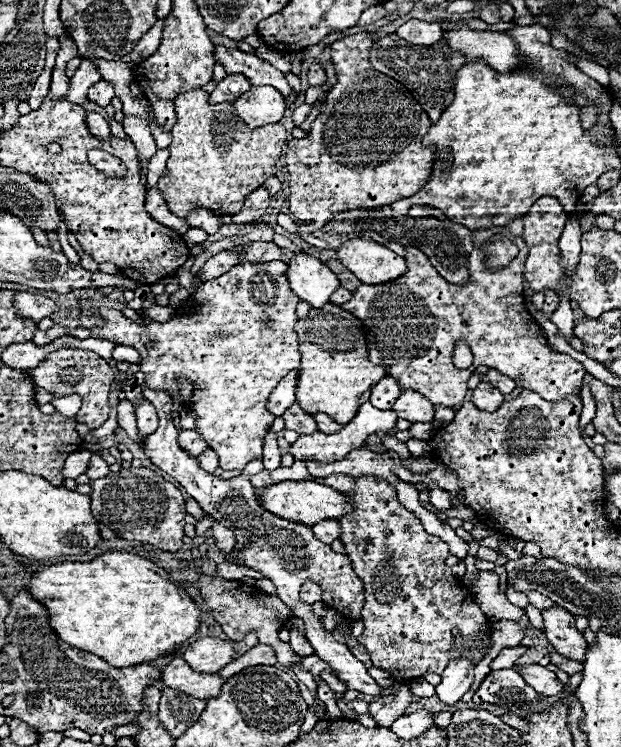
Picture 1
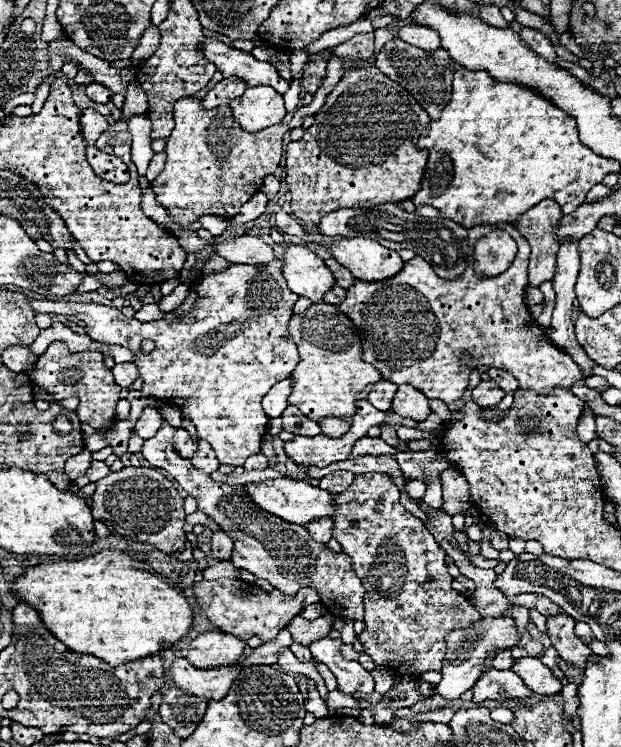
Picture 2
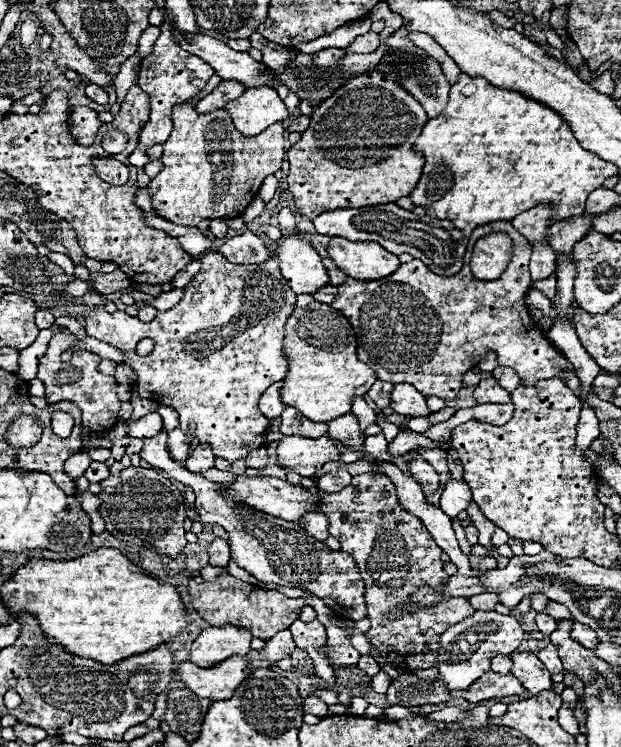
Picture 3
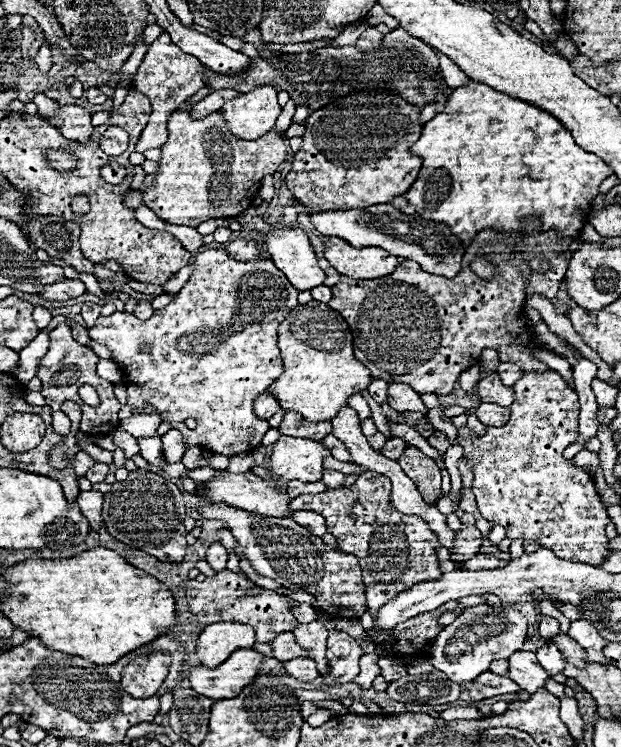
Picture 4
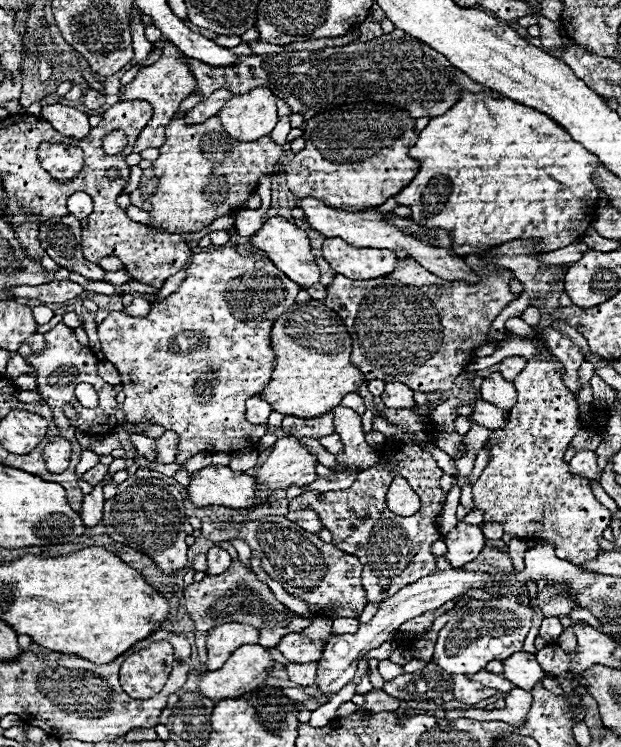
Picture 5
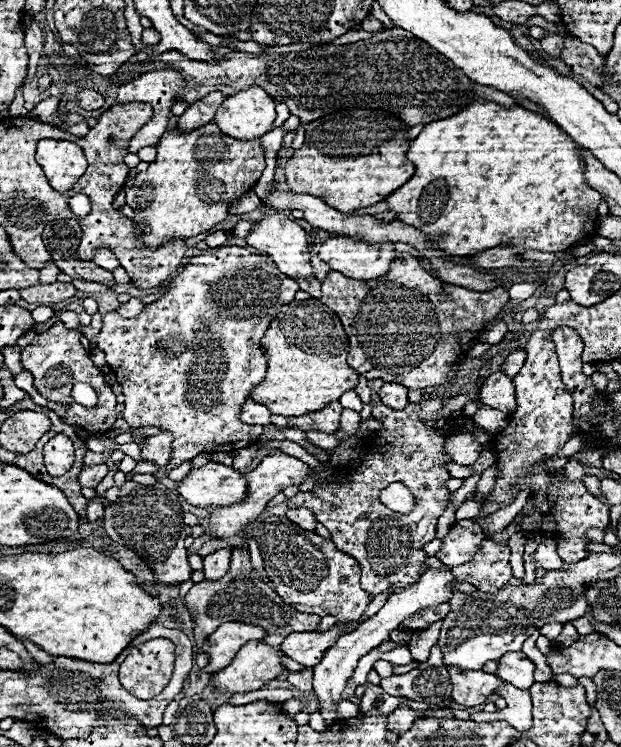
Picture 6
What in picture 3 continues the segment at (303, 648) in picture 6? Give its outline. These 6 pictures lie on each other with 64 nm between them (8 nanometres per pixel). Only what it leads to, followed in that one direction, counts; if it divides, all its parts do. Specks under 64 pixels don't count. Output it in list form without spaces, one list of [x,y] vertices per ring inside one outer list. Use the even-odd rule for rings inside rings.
[[[286,629],[276,634],[274,638],[266,640],[266,646],[258,650],[258,658],[268,662],[278,662],[280,658],[292,654],[292,650],[294,650],[294,640],[290,630]]]

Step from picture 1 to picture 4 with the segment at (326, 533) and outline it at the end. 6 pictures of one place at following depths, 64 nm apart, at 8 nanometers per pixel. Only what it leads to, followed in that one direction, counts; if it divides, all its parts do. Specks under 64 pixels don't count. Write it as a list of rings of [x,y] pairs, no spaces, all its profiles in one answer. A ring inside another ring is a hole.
[[[296,510],[296,514],[292,514],[292,520],[296,520],[300,526],[304,526],[314,536],[322,538],[326,534],[326,522],[324,522],[324,518],[320,514],[312,512],[312,510]]]

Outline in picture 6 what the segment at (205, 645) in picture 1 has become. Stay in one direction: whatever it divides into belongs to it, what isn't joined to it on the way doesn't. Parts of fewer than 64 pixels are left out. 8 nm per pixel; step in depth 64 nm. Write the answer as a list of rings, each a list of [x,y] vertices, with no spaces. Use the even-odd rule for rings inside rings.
[[[226,622],[216,632],[208,636],[210,642],[210,662],[204,668],[208,674],[222,670],[228,662],[232,662],[232,654],[250,640],[262,640],[264,630],[260,626],[244,624],[244,622]]]

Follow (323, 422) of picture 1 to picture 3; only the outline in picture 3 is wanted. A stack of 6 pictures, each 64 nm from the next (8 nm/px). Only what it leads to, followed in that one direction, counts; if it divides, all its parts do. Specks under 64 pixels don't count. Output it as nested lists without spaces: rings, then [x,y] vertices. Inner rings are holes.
[[[344,414],[328,424],[328,436],[344,442],[346,446],[362,446],[364,442],[364,434],[360,434],[360,430],[356,430],[356,416],[354,414]]]

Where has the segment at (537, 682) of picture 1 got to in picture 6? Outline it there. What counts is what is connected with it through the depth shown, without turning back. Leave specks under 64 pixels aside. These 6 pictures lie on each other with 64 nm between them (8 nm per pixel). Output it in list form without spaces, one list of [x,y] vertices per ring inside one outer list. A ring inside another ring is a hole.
[[[512,652],[512,654],[504,654],[504,658],[498,660],[498,672],[496,676],[502,678],[504,682],[528,690],[534,684],[534,670],[536,666],[526,658],[526,654],[522,652]]]

